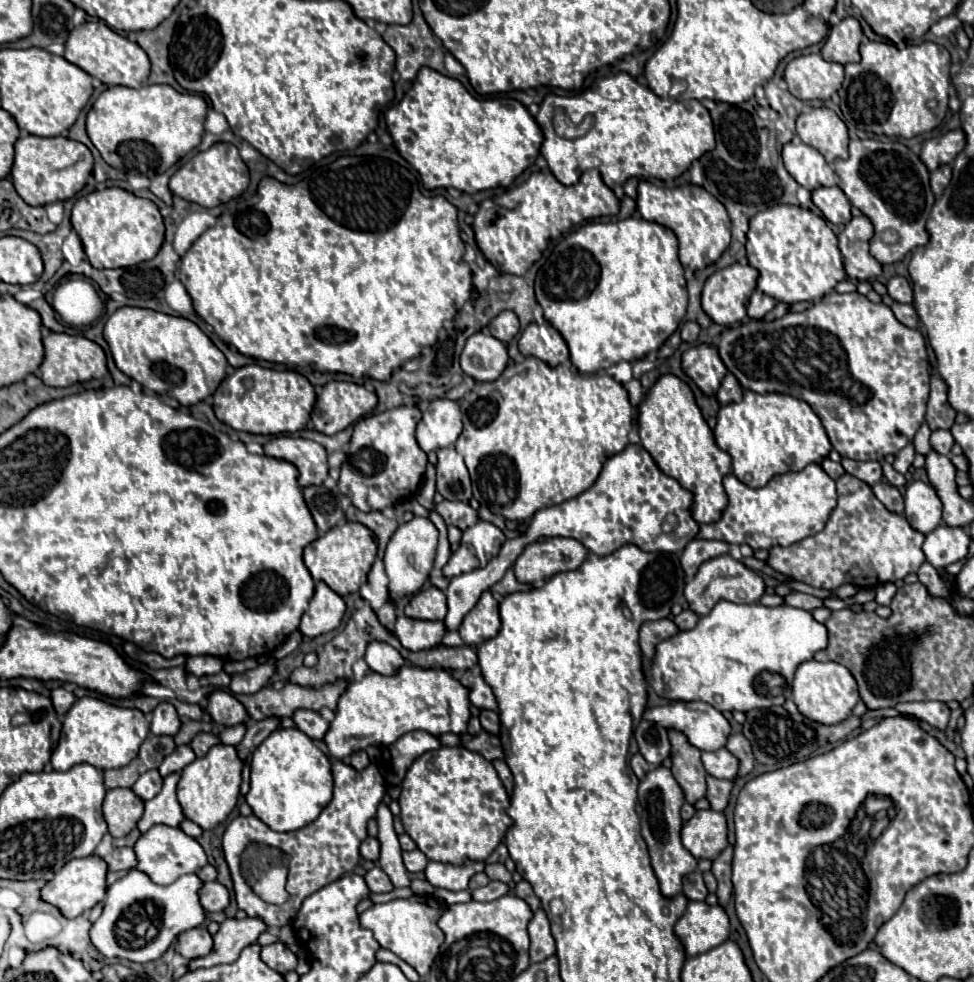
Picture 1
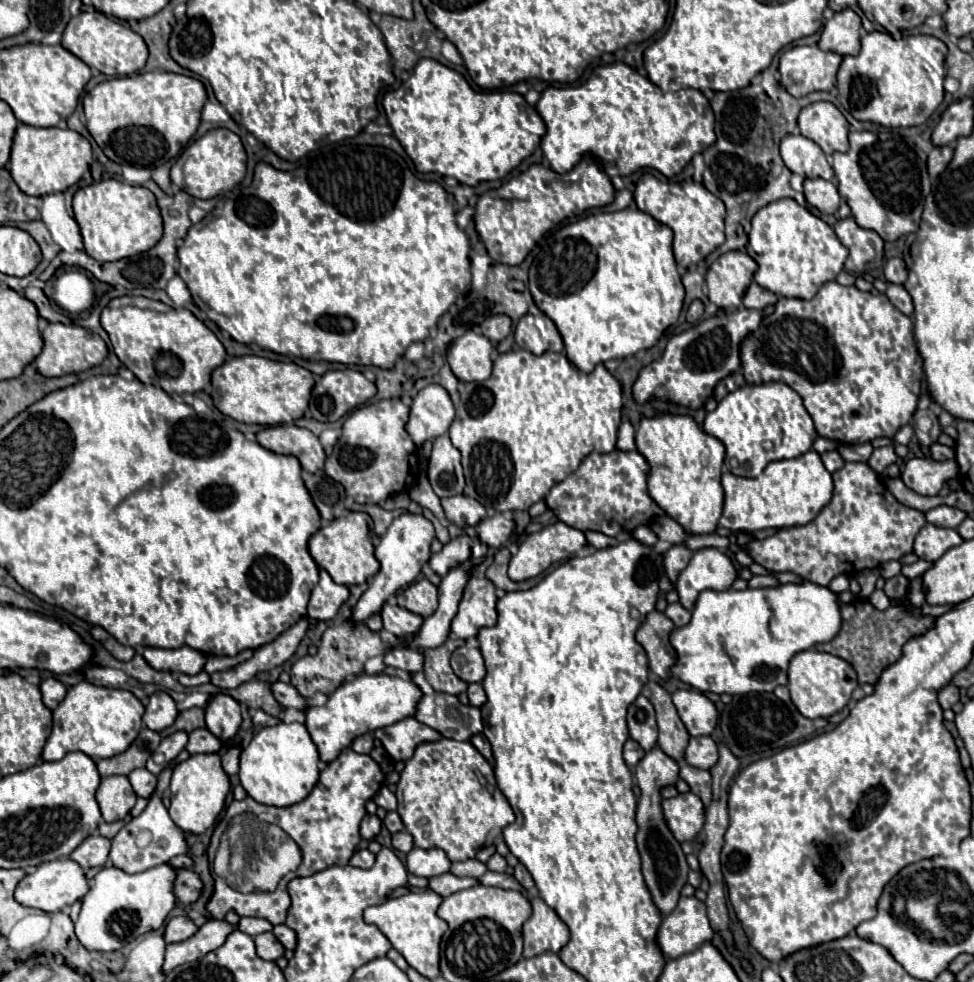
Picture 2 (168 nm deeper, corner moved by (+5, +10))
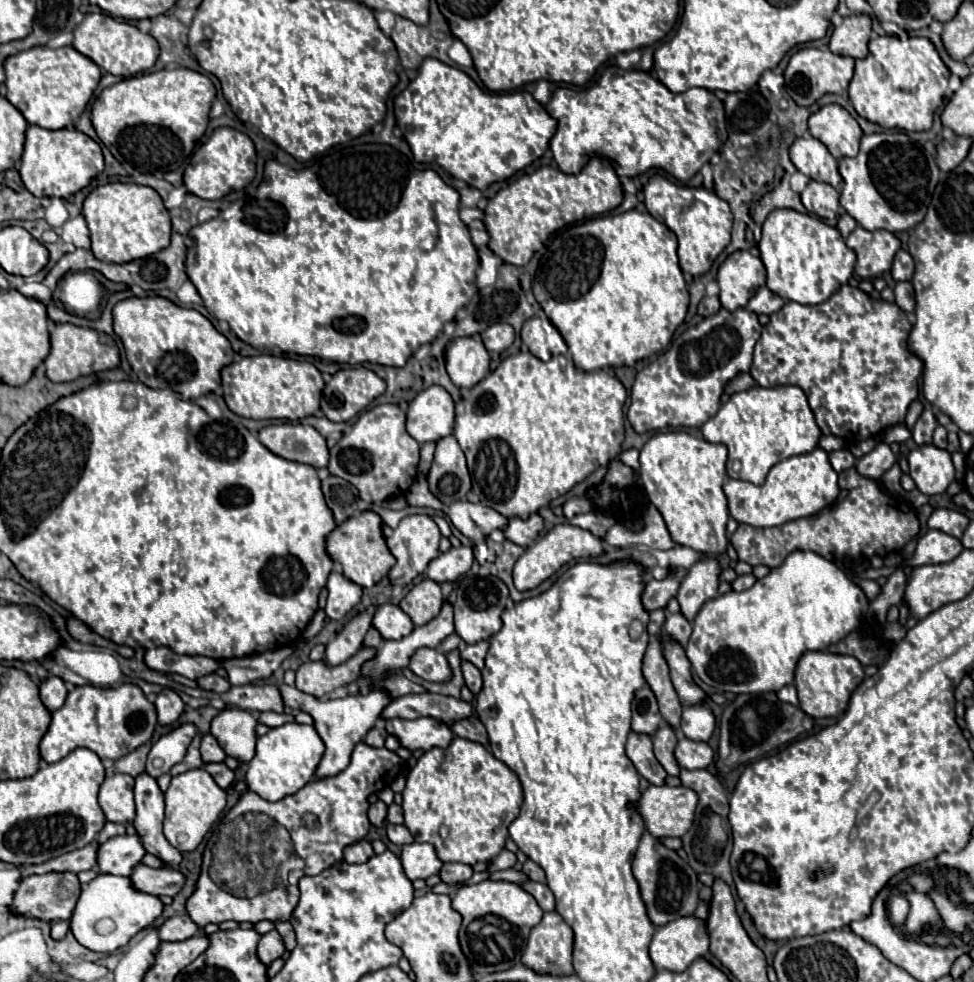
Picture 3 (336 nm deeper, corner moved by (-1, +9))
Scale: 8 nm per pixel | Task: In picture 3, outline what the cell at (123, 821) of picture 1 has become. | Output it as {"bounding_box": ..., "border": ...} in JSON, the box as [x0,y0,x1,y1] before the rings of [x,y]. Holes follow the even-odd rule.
{"bounding_box":[98,775,136,823],"border":[[[110,775],[104,779],[98,801],[108,821],[114,823],[130,823],[136,817],[134,807],[134,779],[130,775]]]}

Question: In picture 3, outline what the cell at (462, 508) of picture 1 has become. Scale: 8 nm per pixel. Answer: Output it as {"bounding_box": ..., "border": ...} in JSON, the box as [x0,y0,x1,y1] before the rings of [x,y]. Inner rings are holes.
{"bounding_box":[446,501,508,541],"border":[[[456,501],[454,505],[448,507],[446,515],[454,523],[454,527],[472,541],[484,541],[490,535],[490,531],[504,529],[508,521],[498,511],[482,503],[470,503],[470,501]]]}

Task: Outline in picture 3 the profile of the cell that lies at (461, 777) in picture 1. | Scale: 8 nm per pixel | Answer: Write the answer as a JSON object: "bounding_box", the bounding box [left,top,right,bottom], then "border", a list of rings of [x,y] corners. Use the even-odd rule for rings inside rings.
{"bounding_box":[402,737,522,865],"border":[[[454,737],[448,747],[434,747],[418,759],[406,777],[406,789],[402,791],[402,797],[404,825],[410,829],[414,841],[434,845],[440,861],[444,863],[458,861],[474,865],[478,861],[490,861],[504,849],[508,827],[520,813],[522,787],[518,777],[514,777],[514,773],[502,765],[502,761],[498,761],[486,747],[462,737]]]}

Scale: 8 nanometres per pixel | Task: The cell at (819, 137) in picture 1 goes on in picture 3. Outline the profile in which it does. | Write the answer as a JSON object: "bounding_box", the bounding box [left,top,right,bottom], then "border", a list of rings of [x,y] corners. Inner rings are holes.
{"bounding_box":[808,105,862,157],"border":[[[824,105],[808,119],[812,137],[822,141],[828,151],[840,157],[856,157],[862,129],[856,119],[840,105]]]}

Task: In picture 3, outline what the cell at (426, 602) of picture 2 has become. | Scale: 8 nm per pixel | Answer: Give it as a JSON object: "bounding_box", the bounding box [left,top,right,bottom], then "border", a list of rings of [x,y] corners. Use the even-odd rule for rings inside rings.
{"bounding_box":[400,579,444,625],"border":[[[424,579],[412,587],[412,591],[400,601],[402,611],[414,621],[414,625],[426,625],[442,609],[444,597],[440,585],[432,579]]]}

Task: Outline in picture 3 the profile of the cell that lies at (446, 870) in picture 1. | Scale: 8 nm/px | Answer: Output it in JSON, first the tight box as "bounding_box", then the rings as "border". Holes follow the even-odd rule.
{"bounding_box":[400,843,442,881],"border":[[[410,843],[402,847],[400,861],[404,861],[404,873],[410,881],[414,879],[428,879],[430,875],[440,873],[442,861],[436,855],[434,845],[430,843]]]}

